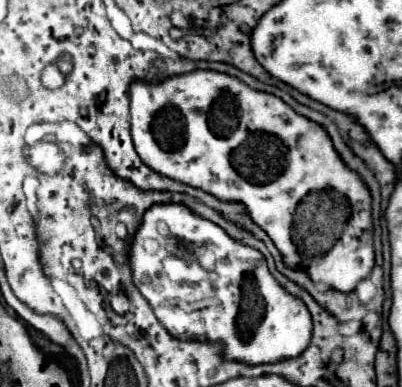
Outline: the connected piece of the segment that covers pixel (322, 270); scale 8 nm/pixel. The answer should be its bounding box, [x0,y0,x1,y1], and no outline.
[130,69,374,293]

